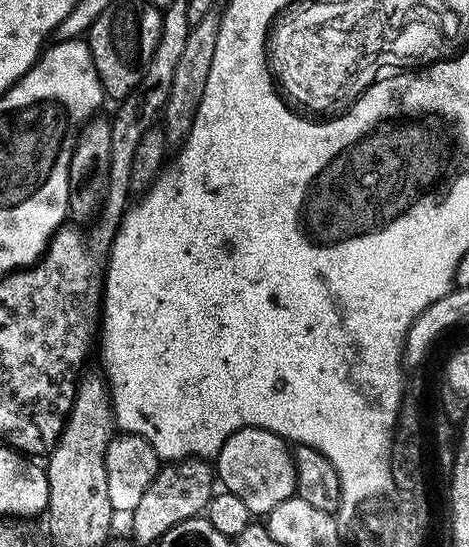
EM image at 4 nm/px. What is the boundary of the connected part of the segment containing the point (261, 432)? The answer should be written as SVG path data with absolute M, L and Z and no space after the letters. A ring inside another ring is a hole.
M240 429L223 443L215 458L215 477L224 492L239 495L255 515L268 515L297 488L293 454L284 437L266 429Z

